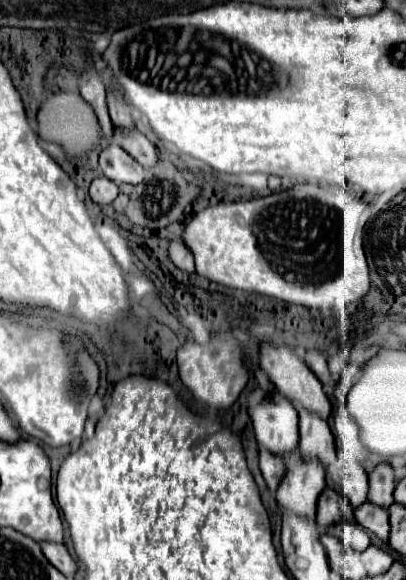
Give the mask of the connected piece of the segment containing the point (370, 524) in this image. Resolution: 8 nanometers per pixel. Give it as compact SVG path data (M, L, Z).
M366 502L366 504L362 504L362 508L356 508L354 514L356 514L356 522L362 528L374 532L382 542L388 542L388 534L390 534L388 510L374 508L374 504Z

